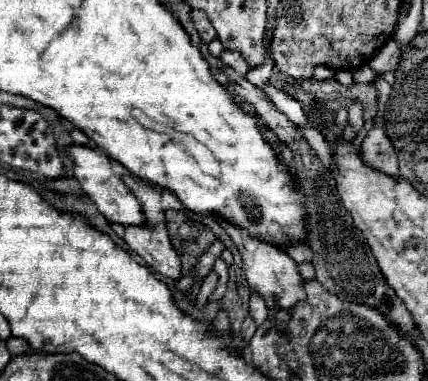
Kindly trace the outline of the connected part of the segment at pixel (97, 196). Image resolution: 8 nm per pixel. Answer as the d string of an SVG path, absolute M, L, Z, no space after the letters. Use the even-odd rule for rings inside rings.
M74 144L74 146L68 146L68 154L74 160L74 176L76 176L76 180L80 182L82 190L94 200L100 214L104 214L110 224L122 224L122 226L144 224L142 204L138 202L134 192L122 182L122 178L118 178L112 172L112 164L110 164L110 158L108 158L106 152L90 148L90 146Z

